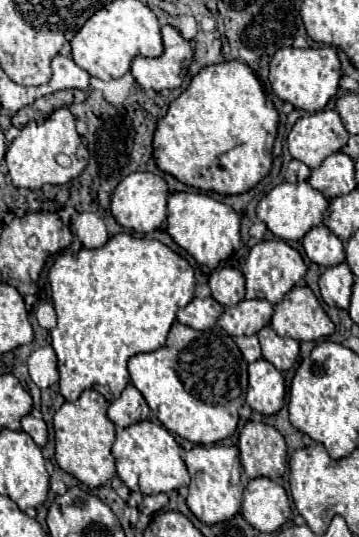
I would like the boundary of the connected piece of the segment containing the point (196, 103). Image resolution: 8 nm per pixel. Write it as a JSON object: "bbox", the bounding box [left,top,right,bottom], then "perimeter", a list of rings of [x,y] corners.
{"bbox":[153,61,279,195],"perimeter":[[[225,61],[201,69],[191,85],[171,101],[167,115],[159,121],[153,139],[153,155],[157,167],[185,185],[219,195],[239,195],[255,187],[271,171],[271,151],[277,137],[279,115],[271,99],[265,95],[253,69],[241,61]]]}

